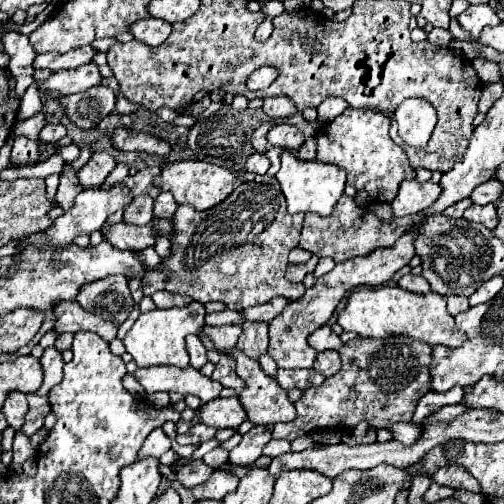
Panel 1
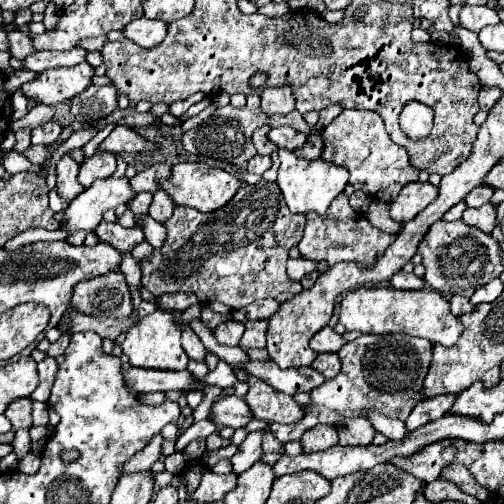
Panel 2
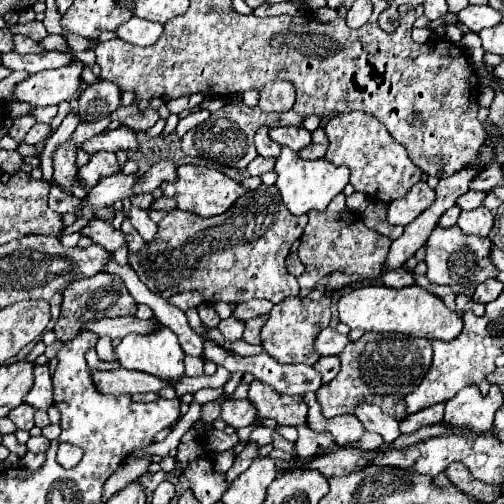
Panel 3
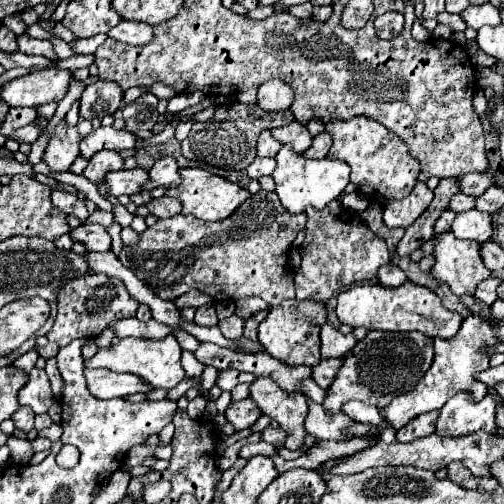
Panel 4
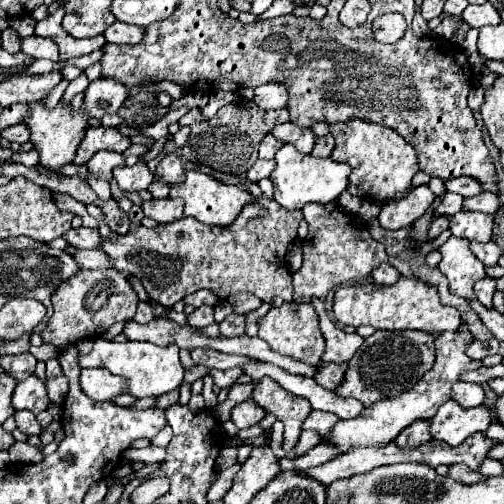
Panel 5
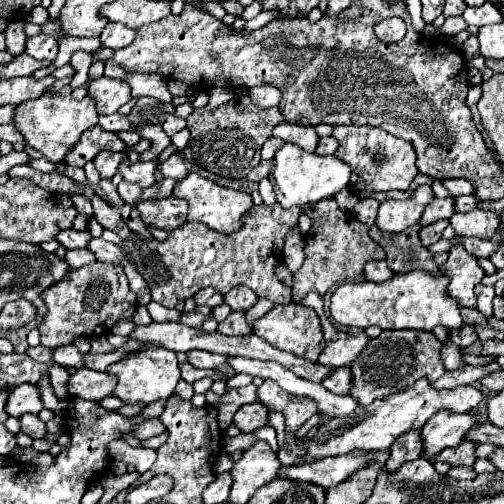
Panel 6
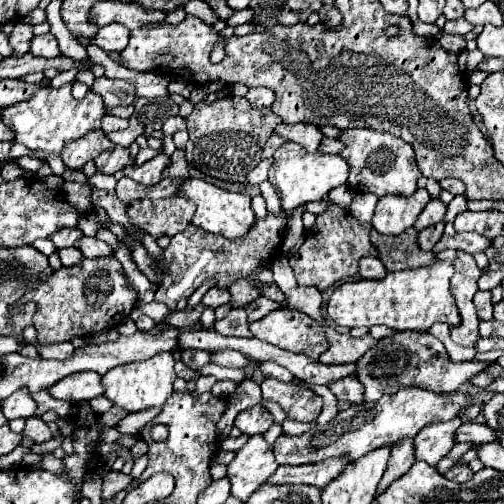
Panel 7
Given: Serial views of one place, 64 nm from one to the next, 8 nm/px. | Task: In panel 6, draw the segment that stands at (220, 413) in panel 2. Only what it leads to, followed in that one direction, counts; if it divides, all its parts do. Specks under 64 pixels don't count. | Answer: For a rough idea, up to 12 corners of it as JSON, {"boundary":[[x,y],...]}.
{"boundary":[[254,402],[234,414],[242,432],[252,432],[268,422],[268,410]]}

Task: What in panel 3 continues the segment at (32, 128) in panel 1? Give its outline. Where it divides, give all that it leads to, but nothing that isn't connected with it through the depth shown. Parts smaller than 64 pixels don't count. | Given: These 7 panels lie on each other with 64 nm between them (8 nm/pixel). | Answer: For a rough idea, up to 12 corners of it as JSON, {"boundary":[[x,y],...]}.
{"boundary":[[57,106],[36,107],[32,115],[37,122],[49,124]]}

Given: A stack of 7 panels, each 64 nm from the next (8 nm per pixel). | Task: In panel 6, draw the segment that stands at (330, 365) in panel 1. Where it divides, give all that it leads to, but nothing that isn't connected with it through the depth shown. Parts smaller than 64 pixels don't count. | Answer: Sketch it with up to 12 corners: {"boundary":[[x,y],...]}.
{"boundary":[[332,368],[322,386],[334,394],[348,394],[350,368]]}

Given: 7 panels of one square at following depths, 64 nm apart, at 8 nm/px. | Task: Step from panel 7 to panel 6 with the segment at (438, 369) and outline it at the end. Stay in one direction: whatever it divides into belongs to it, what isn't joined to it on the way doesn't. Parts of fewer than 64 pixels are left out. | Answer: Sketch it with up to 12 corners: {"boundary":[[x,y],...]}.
{"boundary":[[382,330],[352,362],[350,396],[372,404],[428,378],[478,384],[500,364],[448,374],[440,340]]}

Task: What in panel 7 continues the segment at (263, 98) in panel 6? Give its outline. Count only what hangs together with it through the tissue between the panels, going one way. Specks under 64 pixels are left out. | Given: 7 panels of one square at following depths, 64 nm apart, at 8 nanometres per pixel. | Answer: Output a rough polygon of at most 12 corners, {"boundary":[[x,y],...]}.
{"boundary":[[250,88],[246,98],[256,108],[274,104],[270,88]]}

